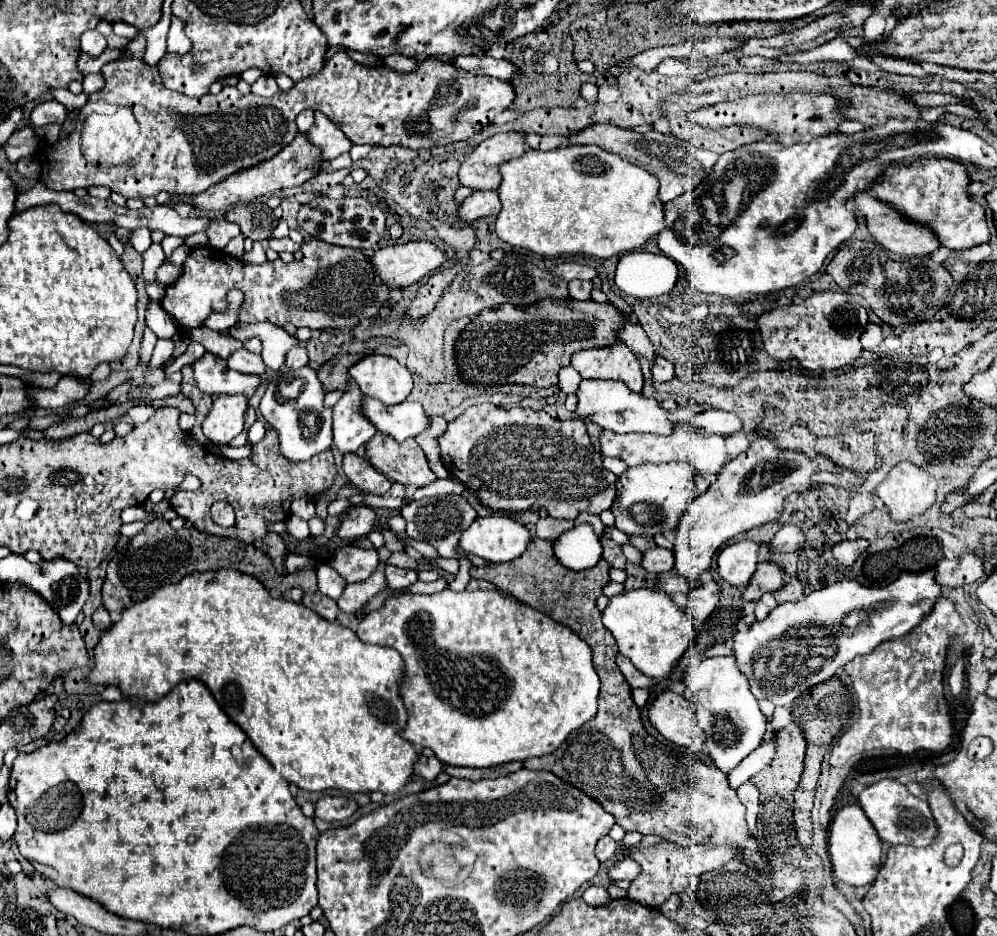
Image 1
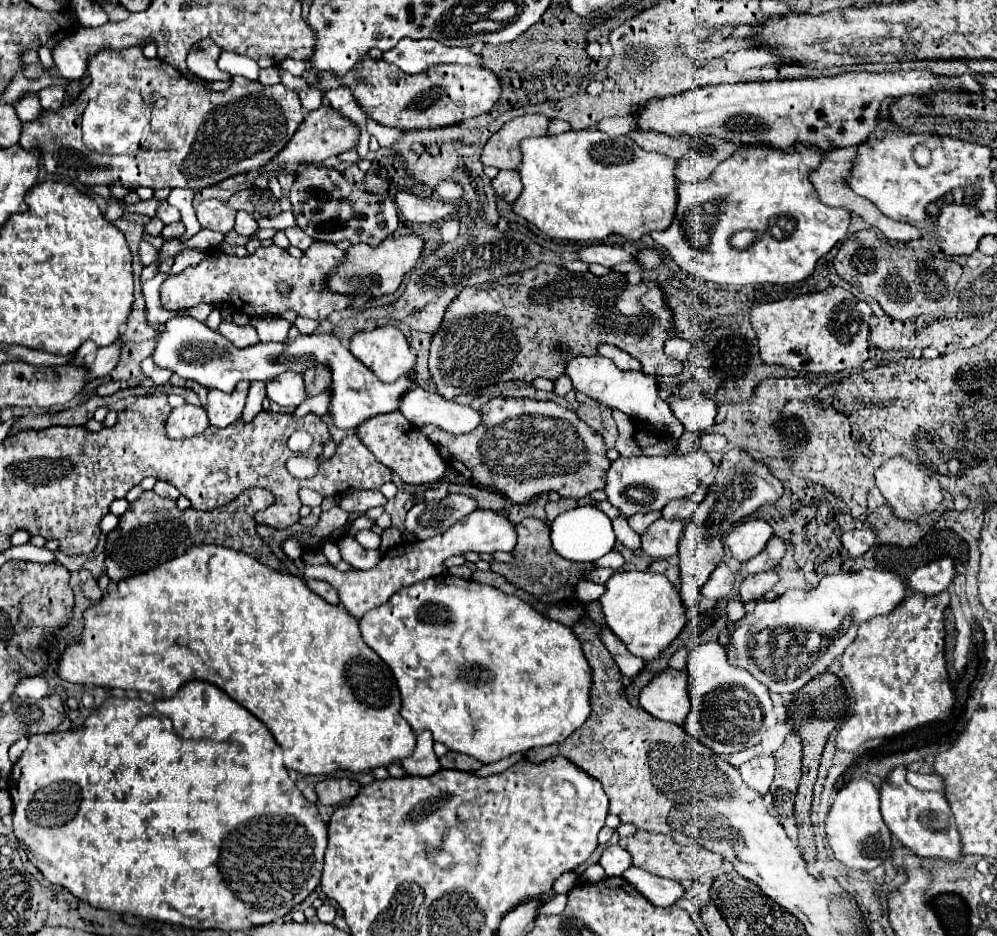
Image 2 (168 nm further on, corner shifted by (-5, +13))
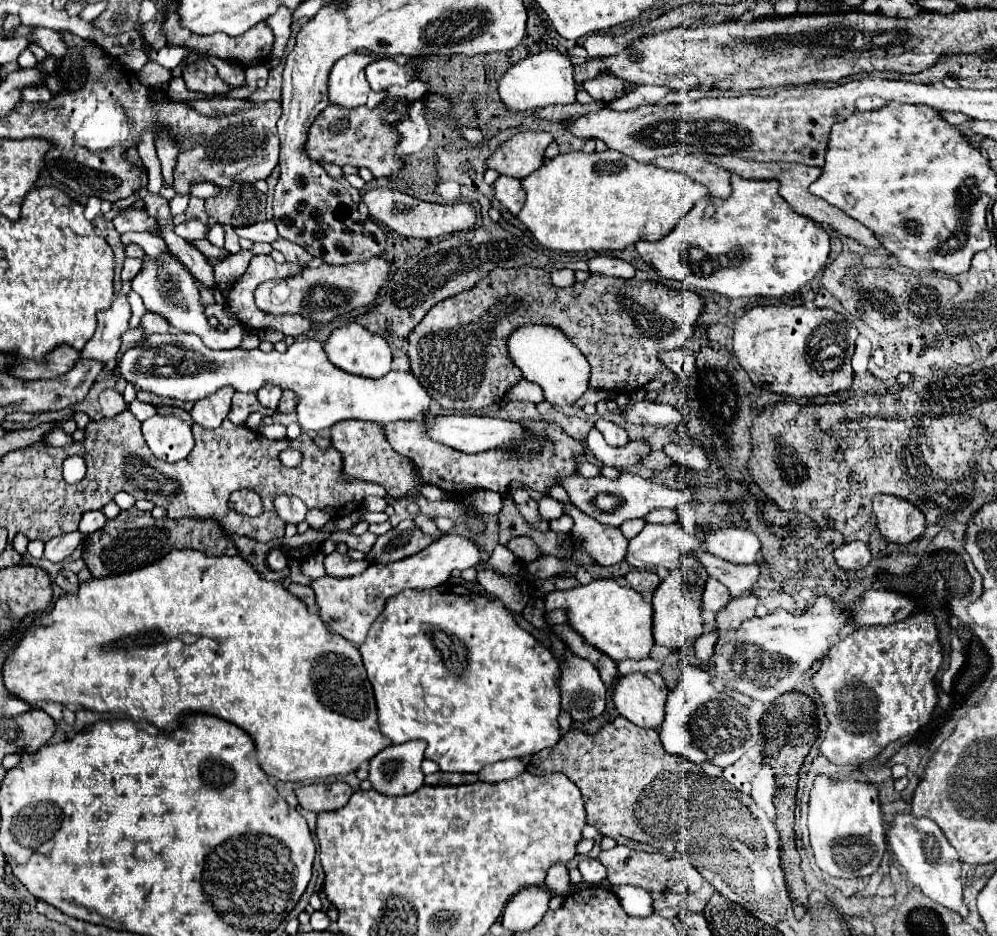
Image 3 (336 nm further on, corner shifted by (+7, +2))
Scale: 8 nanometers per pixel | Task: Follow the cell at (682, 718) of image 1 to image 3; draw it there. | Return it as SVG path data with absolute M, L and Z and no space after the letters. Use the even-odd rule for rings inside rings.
M629 673L617 681L613 703L617 711L643 729L659 729L665 713L667 685L659 673Z

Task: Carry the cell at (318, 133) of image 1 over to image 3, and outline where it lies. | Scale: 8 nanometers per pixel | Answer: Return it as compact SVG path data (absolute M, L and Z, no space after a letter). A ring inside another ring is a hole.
M351 53L333 65L329 75L329 101L345 107L357 109L367 103L367 95L371 93L365 79L365 65L375 61L373 55Z

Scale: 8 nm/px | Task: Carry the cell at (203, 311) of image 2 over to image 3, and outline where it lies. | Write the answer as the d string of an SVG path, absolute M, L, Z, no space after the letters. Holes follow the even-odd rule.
M145 313L141 317L141 327L145 331L145 337L149 337L153 333L169 333L169 331L173 331L169 321L163 321L163 317L157 317L157 313Z

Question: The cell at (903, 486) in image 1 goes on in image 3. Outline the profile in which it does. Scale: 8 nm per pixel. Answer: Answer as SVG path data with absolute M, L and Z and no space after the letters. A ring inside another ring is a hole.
M879 493L873 497L879 533L893 543L911 543L925 531L925 515L903 497Z

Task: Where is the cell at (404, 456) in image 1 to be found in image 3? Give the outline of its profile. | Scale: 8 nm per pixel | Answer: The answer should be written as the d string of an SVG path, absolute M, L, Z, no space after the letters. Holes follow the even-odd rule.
M341 421L331 427L331 441L333 441L333 447L343 455L345 475L379 483L387 489L387 495L393 499L407 497L413 491L421 493L429 501L449 497L447 493L443 493L443 489L419 481L419 473L415 473L415 465L411 465L411 461L407 461L407 457L403 457L403 455L395 453L395 449L391 449L387 437L383 437L381 425L375 425L369 421Z

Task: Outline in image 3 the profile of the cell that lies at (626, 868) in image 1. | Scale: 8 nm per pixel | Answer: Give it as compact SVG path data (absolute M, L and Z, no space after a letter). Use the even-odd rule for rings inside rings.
M583 859L579 863L579 871L581 871L585 883L589 883L589 885L601 885L601 883L605 883L607 869L605 869L605 865L599 859Z

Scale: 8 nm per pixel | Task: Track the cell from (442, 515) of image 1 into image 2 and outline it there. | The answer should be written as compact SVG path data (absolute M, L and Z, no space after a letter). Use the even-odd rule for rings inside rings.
M449 494L441 502L421 500L407 512L405 530L409 530L417 540L427 540L443 534L447 528L471 514L475 508L475 500L461 494Z

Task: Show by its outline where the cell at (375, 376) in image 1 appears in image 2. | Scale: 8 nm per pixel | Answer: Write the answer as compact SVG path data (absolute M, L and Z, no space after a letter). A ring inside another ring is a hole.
M379 326L351 336L351 354L377 374L381 382L395 382L401 374L413 372L415 356L405 334L397 326Z

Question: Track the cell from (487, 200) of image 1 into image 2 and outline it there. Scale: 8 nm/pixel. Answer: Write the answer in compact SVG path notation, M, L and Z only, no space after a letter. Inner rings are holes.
M501 170L495 178L493 178L493 188L495 188L495 194L499 198L503 198L505 202L513 204L521 190L523 190L523 184L521 184L521 178L519 178L519 172L517 170Z

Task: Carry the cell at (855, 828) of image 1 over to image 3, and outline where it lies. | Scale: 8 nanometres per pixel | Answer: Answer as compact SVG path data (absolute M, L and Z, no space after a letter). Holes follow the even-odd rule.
M817 777L809 799L809 837L821 871L847 879L873 875L887 849L875 785L855 779L831 781Z

